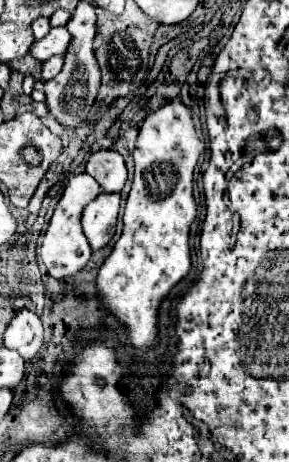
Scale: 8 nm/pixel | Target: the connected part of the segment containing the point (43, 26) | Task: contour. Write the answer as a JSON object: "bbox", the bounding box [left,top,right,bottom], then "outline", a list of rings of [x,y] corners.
{"bbox":[32,18,50,40],"outline":[[[36,18],[36,20],[32,22],[32,30],[34,30],[34,38],[36,38],[36,40],[44,38],[44,36],[48,34],[48,30],[50,30],[48,18]]]}

